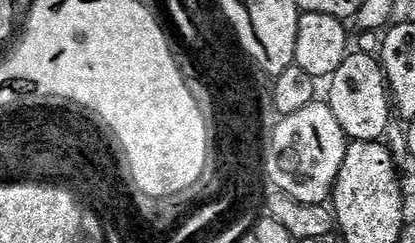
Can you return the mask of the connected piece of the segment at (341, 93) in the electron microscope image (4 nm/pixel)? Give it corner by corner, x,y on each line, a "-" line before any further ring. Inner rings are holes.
358,51
348,52
347,58
337,67
337,71
329,78
331,90
325,94
325,100
330,105
333,115
337,115
337,123
341,123
341,131
351,141
378,141
385,135
386,124
393,118
393,106
387,88
387,76
383,74
383,67
378,56
370,57

